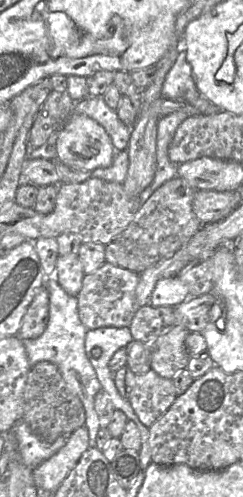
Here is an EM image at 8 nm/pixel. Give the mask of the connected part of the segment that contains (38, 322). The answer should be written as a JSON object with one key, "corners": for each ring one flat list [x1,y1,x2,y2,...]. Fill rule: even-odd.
{"corners":[[43,285,29,305,16,336,19,339,36,339,45,331,48,320,49,294,45,285]]}

